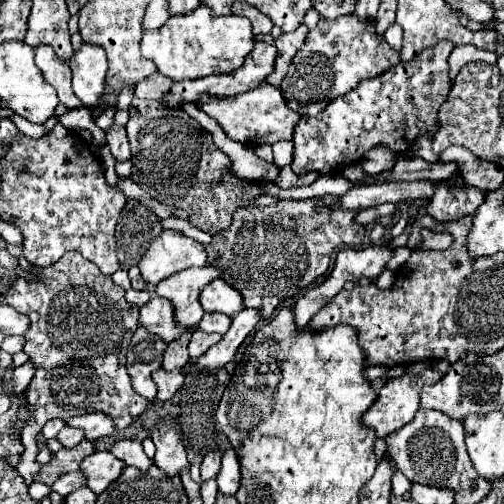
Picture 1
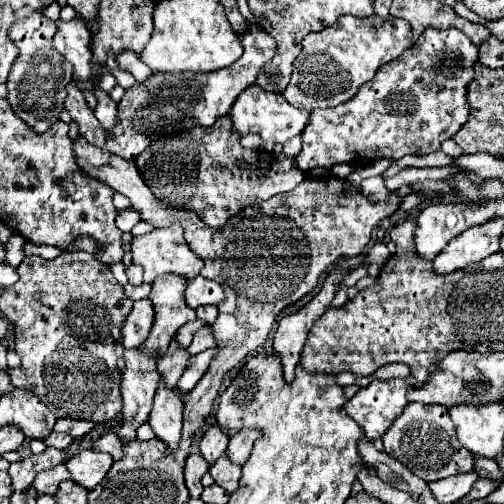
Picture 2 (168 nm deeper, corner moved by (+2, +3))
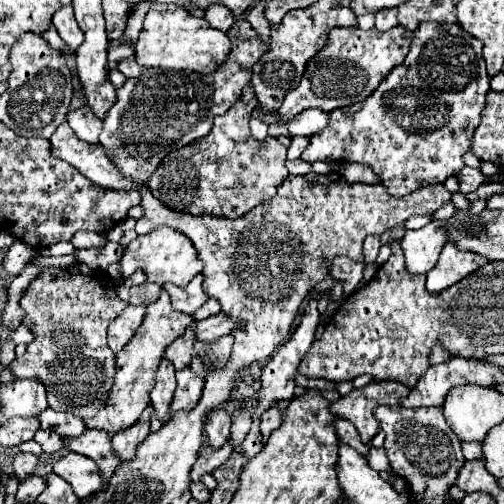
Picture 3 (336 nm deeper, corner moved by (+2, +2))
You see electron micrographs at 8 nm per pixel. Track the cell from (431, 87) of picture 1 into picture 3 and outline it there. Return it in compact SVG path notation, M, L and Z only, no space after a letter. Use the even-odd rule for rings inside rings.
M421 23L413 31L407 61L395 67L387 79L383 79L377 91L369 95L369 99L329 113L329 125L311 137L311 143L303 151L301 159L307 163L333 159L369 165L389 195L395 197L403 197L425 185L445 183L447 177L457 175L465 167L463 155L471 149L471 139L479 127L479 117L485 107L485 95L489 93L489 75L485 71L481 47L483 43L473 39L473 35L459 25Z

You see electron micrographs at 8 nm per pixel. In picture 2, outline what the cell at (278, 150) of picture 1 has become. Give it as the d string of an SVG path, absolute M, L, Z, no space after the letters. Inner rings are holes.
M299 136L291 138L289 142L285 142L283 150L281 150L281 154L285 154L287 158L295 158L299 152L301 152L301 138Z

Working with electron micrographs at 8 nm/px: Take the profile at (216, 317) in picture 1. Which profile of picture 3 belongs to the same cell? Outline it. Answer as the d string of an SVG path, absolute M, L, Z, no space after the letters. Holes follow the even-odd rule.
M209 299L197 313L195 313L195 319L197 321L201 321L201 319L207 319L207 317L211 317L211 315L217 315L217 313L221 313L221 305L217 303L217 299Z

